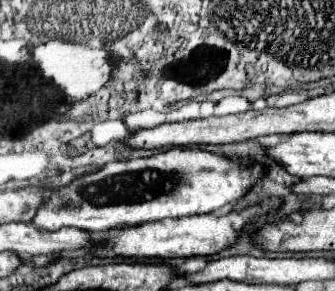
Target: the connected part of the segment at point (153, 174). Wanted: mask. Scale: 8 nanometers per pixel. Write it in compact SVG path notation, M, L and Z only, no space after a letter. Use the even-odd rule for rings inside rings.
M171 149L157 153L153 157L145 159L129 159L129 161L113 161L107 163L103 169L91 175L83 175L75 179L69 185L63 185L61 189L55 189L37 209L33 217L33 225L47 231L57 231L61 227L75 227L92 234L104 233L116 229L119 225L139 225L143 221L159 221L167 217L183 217L183 215L197 215L197 213L211 213L227 203L239 201L253 183L257 183L263 175L261 165L253 165L247 169L241 169L237 163L207 153L201 149Z

